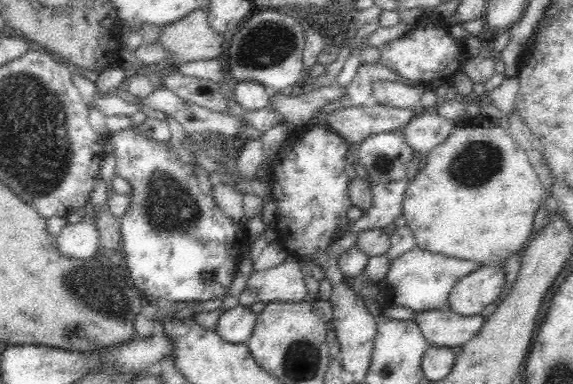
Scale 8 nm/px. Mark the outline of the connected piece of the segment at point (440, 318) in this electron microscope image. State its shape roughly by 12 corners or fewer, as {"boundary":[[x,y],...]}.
{"boundary":[[449,308],[419,311],[413,321],[428,347],[462,346],[483,316]]}

